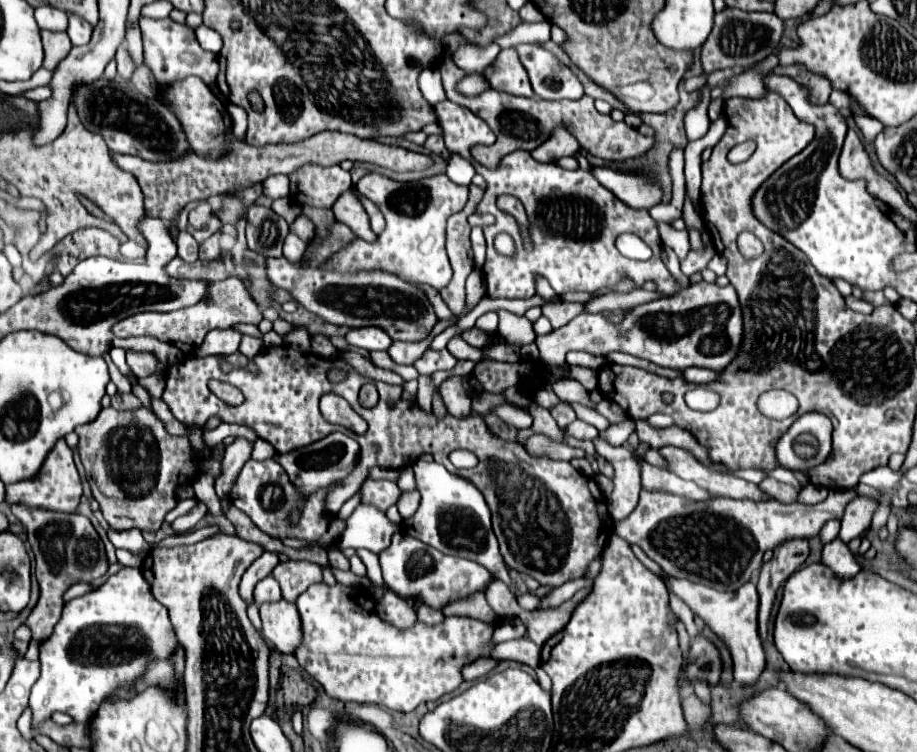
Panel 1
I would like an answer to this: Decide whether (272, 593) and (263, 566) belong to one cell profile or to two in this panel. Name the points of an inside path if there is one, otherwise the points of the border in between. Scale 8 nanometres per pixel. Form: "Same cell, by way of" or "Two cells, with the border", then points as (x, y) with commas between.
Two cells, with the border (254, 604), (254, 590), (257, 586), (257, 583), (261, 581), (261, 579), (265, 579), (267, 575), (272, 574)

